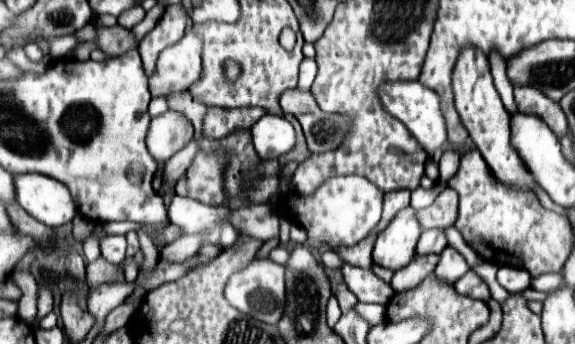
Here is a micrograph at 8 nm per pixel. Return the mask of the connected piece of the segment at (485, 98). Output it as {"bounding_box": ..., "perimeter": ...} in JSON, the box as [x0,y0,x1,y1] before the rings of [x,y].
{"bounding_box":[452,46,536,192],"perimeter":[[[464,46],[460,50],[460,56],[452,72],[452,90],[454,90],[454,106],[456,106],[456,112],[460,114],[460,120],[468,130],[472,142],[484,156],[486,164],[496,174],[496,178],[500,178],[502,182],[514,188],[532,192],[532,188],[536,186],[536,180],[526,170],[526,166],[522,164],[514,148],[510,146],[510,112],[504,108],[500,94],[494,88],[488,56],[480,52],[480,48]]]}

